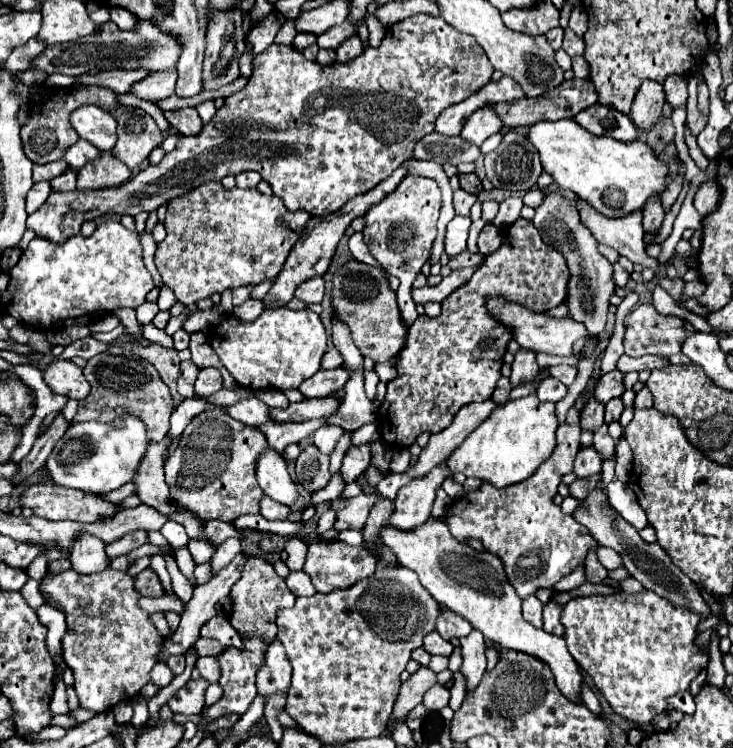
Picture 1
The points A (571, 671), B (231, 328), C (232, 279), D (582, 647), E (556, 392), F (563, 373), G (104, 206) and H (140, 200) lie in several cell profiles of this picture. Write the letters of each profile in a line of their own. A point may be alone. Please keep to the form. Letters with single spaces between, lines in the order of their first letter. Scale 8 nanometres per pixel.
A
B
C
D
E
F
G H

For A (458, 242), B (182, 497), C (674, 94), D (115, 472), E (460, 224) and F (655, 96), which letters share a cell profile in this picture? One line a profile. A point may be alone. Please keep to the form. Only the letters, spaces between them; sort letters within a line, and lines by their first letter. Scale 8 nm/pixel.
A E
B
C
D
F

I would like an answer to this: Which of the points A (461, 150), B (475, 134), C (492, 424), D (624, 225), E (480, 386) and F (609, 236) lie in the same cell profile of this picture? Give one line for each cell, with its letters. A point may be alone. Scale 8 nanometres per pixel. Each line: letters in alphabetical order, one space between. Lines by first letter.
A
B
C
D F
E

